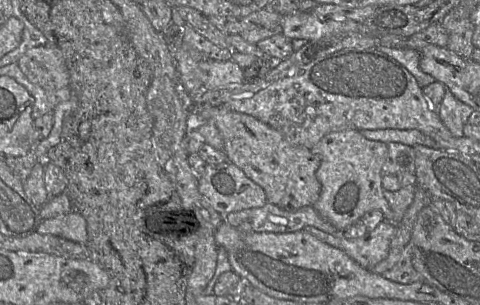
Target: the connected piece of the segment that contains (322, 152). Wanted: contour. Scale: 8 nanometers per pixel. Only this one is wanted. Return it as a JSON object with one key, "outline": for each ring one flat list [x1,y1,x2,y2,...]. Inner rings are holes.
{"outline":[[349,128,327,133,310,150,320,158,316,177,321,184,321,192,312,206,321,217,331,223,338,231,344,231,370,210,381,211,384,220,393,223,393,211,383,196,381,183,382,166,387,157,387,143,367,139,361,131]]}

